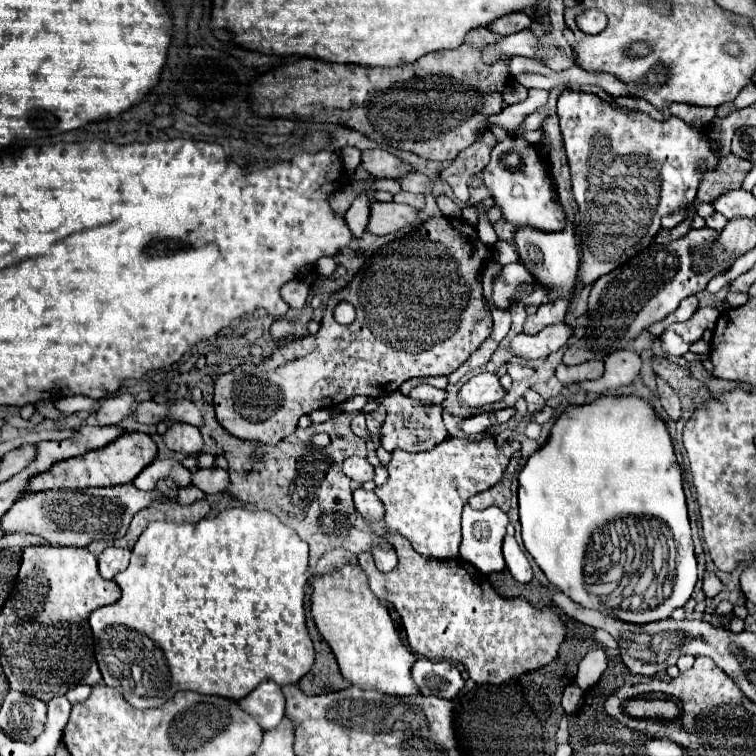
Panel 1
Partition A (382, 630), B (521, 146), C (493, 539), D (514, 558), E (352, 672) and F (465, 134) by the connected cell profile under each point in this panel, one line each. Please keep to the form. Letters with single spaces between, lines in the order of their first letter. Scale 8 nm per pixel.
A E
B
C
D
F

